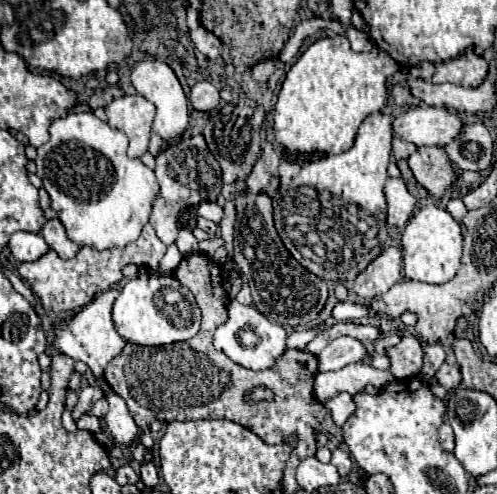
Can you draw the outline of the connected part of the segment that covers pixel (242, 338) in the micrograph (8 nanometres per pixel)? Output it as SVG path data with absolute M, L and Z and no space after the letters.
M239 302L231 304L229 320L221 324L213 336L215 350L223 352L233 362L251 370L267 370L275 366L277 358L287 350L285 342L287 342L287 330L281 324L267 320L255 306L243 306Z

